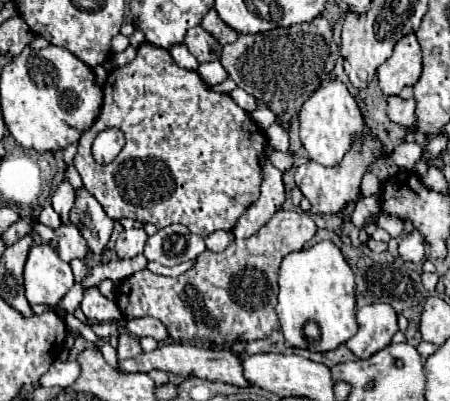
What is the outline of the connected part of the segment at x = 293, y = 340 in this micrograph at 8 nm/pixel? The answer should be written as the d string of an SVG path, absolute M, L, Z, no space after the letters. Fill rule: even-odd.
M330 240L318 242L312 248L288 254L280 266L280 292L276 314L280 330L286 338L288 348L308 348L314 352L330 352L340 344L346 344L356 332L356 296L354 296L354 274L346 264L340 248ZM314 322L320 328L320 340L308 340L304 336L304 324Z

